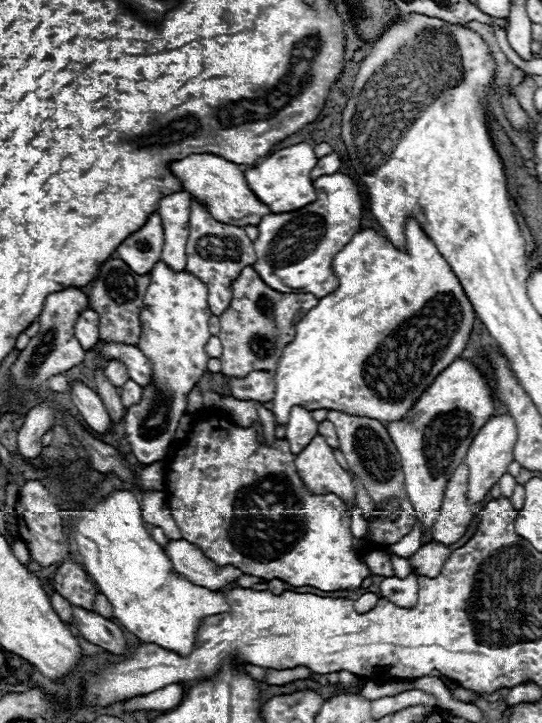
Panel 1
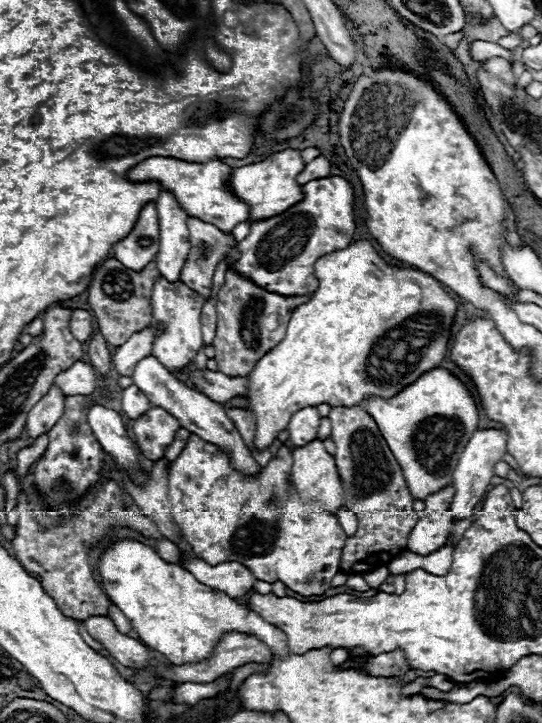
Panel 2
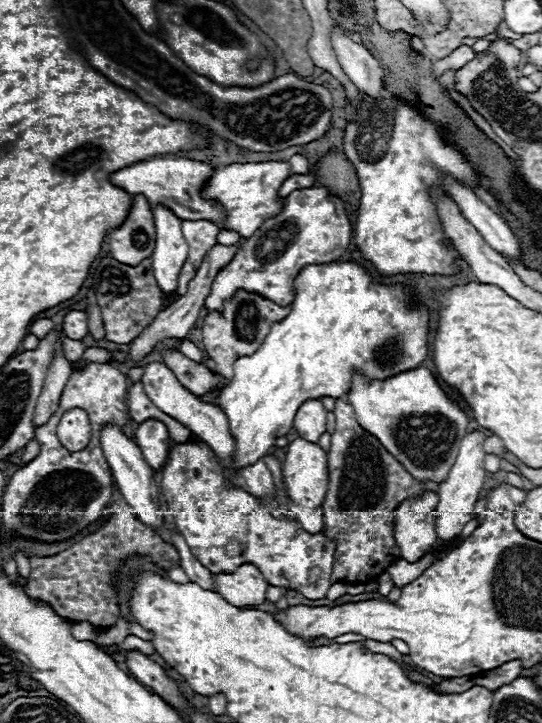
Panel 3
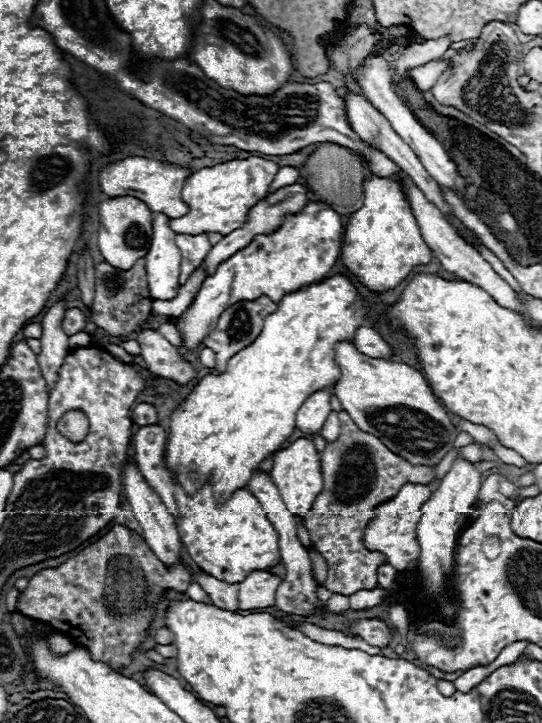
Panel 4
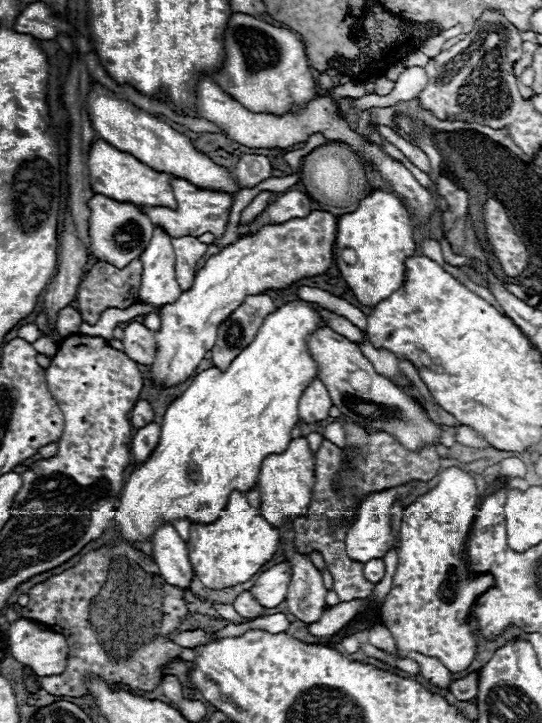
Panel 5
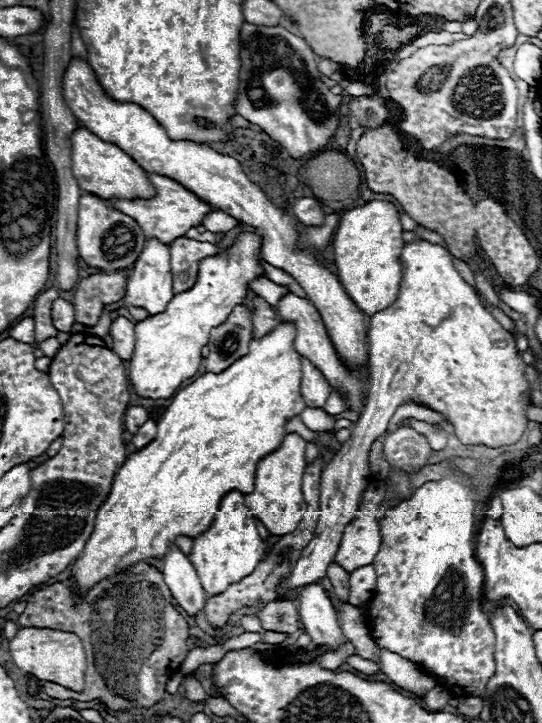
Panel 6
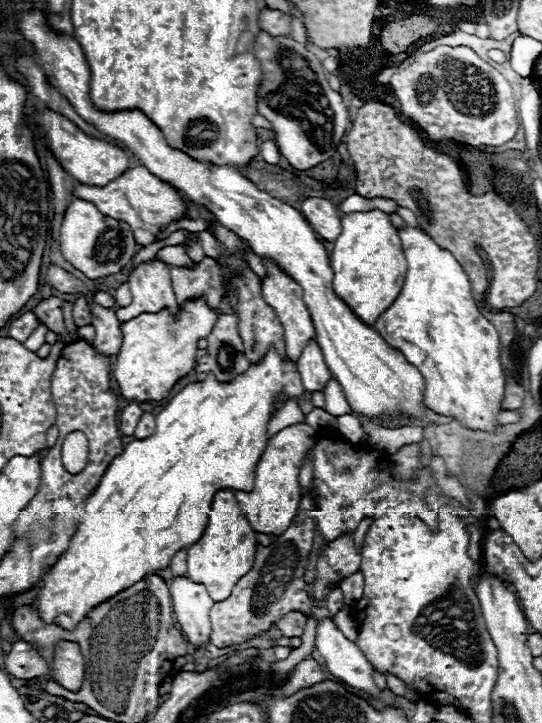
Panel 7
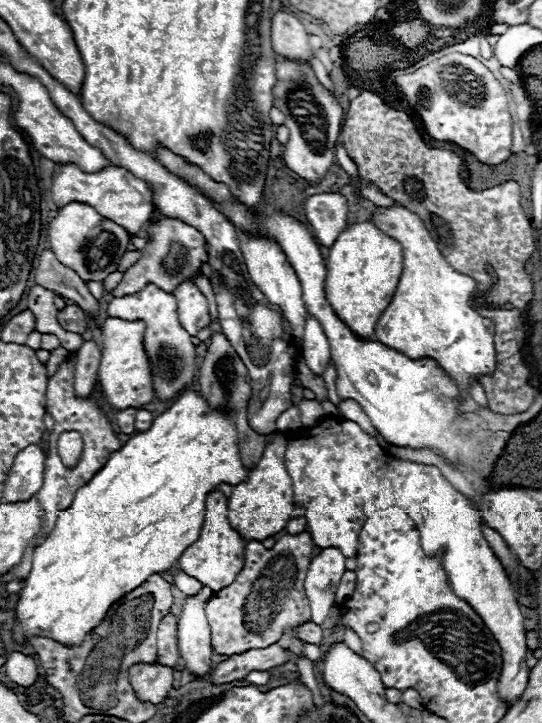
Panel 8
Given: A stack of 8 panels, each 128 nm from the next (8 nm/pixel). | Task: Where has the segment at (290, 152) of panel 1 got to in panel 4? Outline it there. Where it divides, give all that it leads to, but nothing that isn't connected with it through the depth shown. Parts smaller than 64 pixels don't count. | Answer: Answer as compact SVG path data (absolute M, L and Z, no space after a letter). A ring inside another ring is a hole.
M250 156L246 160L230 160L212 168L192 172L182 188L182 198L188 204L188 214L182 218L170 218L168 220L170 228L176 234L202 234L202 232L218 232L222 236L230 234L230 230L242 226L250 206L254 206L266 196L278 168L280 166L272 160Z

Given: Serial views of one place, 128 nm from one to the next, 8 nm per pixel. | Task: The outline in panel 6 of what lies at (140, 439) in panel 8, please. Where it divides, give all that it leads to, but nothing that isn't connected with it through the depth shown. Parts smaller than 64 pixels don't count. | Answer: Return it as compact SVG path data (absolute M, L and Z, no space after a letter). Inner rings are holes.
M278 324L278 328L274 328L262 340L250 342L246 358L240 358L222 374L206 372L174 394L172 404L158 420L156 438L142 450L132 452L114 474L110 494L96 514L94 530L70 570L68 586L74 590L74 594L78 594L78 598L84 598L86 592L98 582L112 578L118 572L136 566L138 562L148 558L164 558L178 536L196 538L198 534L206 532L220 508L224 494L232 490L250 494L254 490L258 460L280 446L286 434L286 418L300 414L306 408L300 392L300 354L292 346L294 336L294 324Z

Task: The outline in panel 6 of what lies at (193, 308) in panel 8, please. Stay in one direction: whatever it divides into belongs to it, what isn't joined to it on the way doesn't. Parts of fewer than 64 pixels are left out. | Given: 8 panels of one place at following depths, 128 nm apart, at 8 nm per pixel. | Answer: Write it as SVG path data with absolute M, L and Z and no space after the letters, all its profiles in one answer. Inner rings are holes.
M176 238L170 246L170 268L174 278L174 292L190 290L198 280L200 262L206 256L218 252L218 246L210 242L198 242L190 238ZM264 276L252 280L252 282L250 282L250 290L254 290L258 296L266 298L266 302L270 302L272 306L278 302L278 298L280 298L284 292L288 292L288 288L278 286L278 284L270 282L270 280L264 278Z

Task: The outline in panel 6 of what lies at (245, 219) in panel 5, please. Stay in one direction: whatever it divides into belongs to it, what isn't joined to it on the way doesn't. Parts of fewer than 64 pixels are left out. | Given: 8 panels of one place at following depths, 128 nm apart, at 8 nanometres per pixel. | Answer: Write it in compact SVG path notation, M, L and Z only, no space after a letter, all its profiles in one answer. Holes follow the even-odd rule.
M212 210L204 216L202 220L202 226L208 230L208 232L228 232L232 230L234 226L238 226L238 222L234 218L230 218L228 214L222 214L220 210Z

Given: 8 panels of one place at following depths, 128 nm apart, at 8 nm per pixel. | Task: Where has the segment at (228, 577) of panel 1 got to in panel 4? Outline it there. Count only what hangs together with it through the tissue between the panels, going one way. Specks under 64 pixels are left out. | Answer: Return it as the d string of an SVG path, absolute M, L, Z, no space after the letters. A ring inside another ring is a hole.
M254 570L248 574L244 582L240 582L240 608L242 610L256 610L256 608L268 608L276 604L276 590L280 586L280 576L264 572L264 570Z

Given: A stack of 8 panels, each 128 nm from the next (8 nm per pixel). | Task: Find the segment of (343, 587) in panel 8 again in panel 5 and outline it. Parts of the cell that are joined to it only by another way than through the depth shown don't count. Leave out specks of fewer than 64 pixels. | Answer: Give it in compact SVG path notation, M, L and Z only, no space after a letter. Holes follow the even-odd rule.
M374 558L374 560L370 560L370 562L366 562L366 564L364 564L364 578L366 578L368 582L376 584L376 582L380 582L380 580L382 580L384 570L386 570L384 562L382 562L380 558Z

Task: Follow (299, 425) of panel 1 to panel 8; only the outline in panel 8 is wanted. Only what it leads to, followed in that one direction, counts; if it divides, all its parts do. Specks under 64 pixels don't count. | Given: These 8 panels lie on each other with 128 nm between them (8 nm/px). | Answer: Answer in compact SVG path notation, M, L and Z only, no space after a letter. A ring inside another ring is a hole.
M306 316L304 324L304 336L302 336L302 356L308 364L308 368L322 376L328 360L330 360L330 346L326 340L326 334L320 326L320 322L314 316Z

